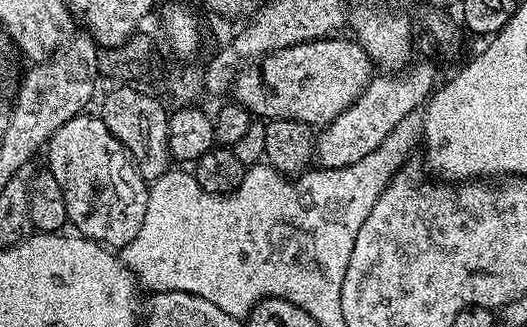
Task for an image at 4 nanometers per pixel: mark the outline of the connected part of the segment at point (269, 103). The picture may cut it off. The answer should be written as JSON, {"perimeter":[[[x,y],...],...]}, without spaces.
{"perimeter":[[[340,39],[295,44],[239,69],[234,76],[235,103],[265,121],[293,120],[309,126],[334,122],[342,110],[362,95],[374,75],[374,65],[366,50],[355,39]]]}

